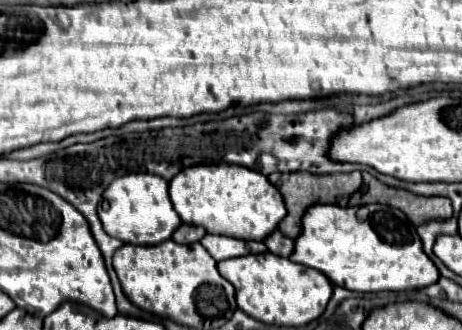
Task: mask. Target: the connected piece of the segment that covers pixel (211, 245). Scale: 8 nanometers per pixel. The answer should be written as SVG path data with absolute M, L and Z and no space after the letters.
M204 235L200 243L216 261L268 251L262 241L234 241L234 237L218 237L218 235L214 235L214 237Z

